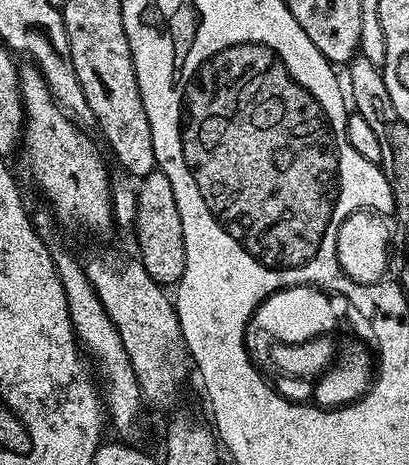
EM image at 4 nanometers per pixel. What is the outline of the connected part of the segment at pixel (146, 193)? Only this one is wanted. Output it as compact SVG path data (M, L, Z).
M157 170L141 177L136 191L136 218L132 235L138 239L137 259L142 261L144 270L157 284L177 285L184 274L184 226L180 226L180 210L176 210L176 194L172 194L172 182Z

